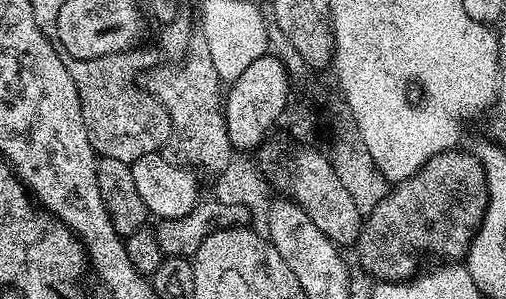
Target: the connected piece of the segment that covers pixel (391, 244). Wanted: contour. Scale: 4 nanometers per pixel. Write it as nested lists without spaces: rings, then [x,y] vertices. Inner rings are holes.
[[[462,149],[446,150],[443,154],[432,156],[411,178],[397,183],[376,204],[376,208],[365,215],[356,251],[358,250],[359,264],[371,274],[371,279],[379,282],[405,282],[419,269],[418,257],[421,254],[435,254],[438,260],[465,259],[474,237],[478,235],[490,197],[482,161],[478,159],[477,153],[470,151],[469,154]]]

